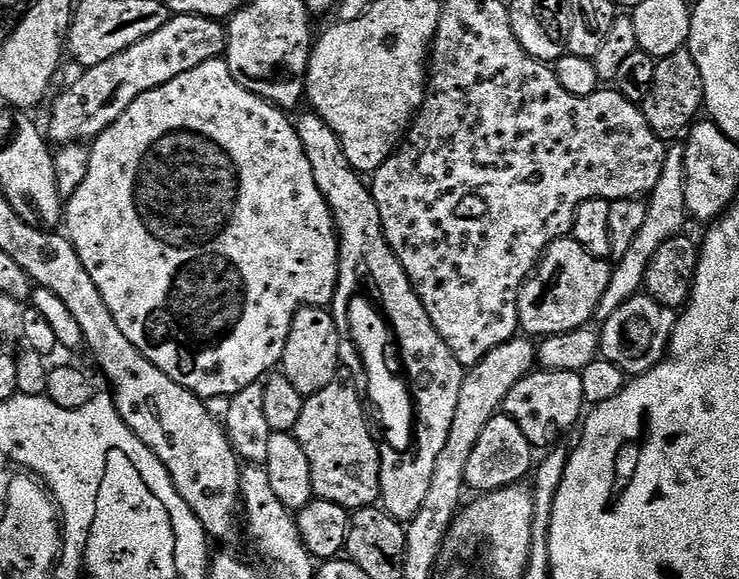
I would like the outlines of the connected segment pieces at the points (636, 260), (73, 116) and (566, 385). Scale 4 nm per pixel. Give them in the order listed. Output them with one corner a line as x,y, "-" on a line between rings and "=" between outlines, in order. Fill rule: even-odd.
674,146
668,148
668,157
662,166
662,178
658,178
658,186
647,197
648,213
646,223
642,225
642,230
638,230
638,238
634,238
630,250
621,260
615,261
610,278
610,286
606,286
606,294
602,294
602,302
598,306
595,319
604,321
622,306
630,298
634,298
644,286
646,278
646,266
650,266
650,258
654,258
654,250
662,246
670,238
681,235
685,231
684,223
689,223
688,207
686,206
686,166
684,165
683,147
=
176,14
168,19
162,30
154,30
150,38
142,38
142,42
134,42
122,54
114,54
114,58
106,58
106,62
98,62
98,66
83,69
80,77
57,98
52,104
52,113
48,116
46,136
53,145
78,144
91,142
122,115
142,94
154,90
158,86
166,86
178,74
186,74
202,62
221,59
228,51
228,30
219,20
211,20
209,16
189,16
=
533,370
516,383
510,394
506,394
502,412
503,415
514,418
514,422
518,422
522,434
530,438
533,449
551,449
559,445
560,439
572,427
575,429
585,415
586,405
580,373
566,370

